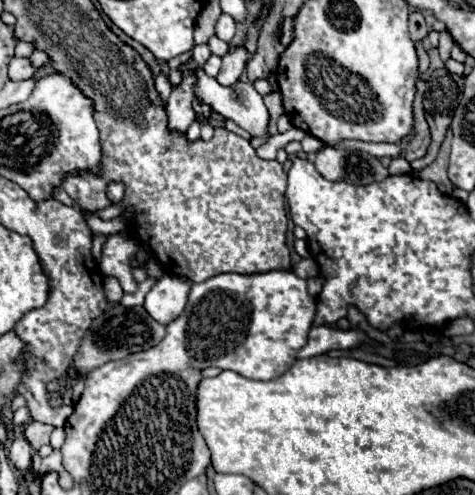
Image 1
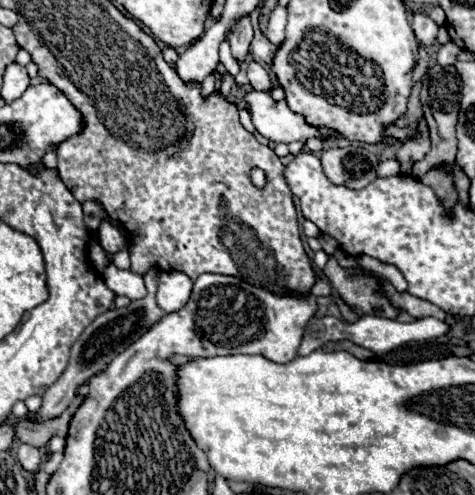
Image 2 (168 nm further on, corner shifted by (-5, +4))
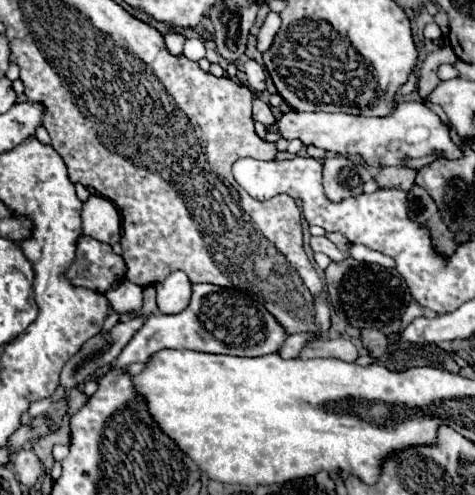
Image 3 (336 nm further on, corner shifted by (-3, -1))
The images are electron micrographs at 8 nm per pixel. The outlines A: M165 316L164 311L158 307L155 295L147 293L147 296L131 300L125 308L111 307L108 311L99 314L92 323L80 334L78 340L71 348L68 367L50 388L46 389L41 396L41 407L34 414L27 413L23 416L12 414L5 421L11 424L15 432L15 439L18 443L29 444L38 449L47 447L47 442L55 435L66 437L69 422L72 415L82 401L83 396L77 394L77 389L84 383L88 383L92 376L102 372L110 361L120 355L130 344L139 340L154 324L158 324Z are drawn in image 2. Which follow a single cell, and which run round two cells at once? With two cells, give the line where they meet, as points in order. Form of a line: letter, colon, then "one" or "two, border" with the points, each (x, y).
A: two, border (77, 395), (60, 415), (42, 419), (34, 413)

